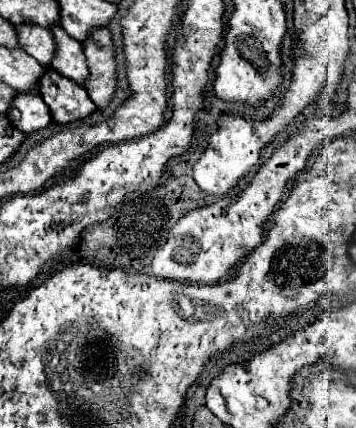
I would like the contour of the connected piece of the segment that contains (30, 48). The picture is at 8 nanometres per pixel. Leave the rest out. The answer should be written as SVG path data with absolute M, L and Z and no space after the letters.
M22 24L18 28L18 40L22 40L22 48L34 56L40 64L50 64L56 54L56 40L54 34L48 28L34 26L34 24Z

